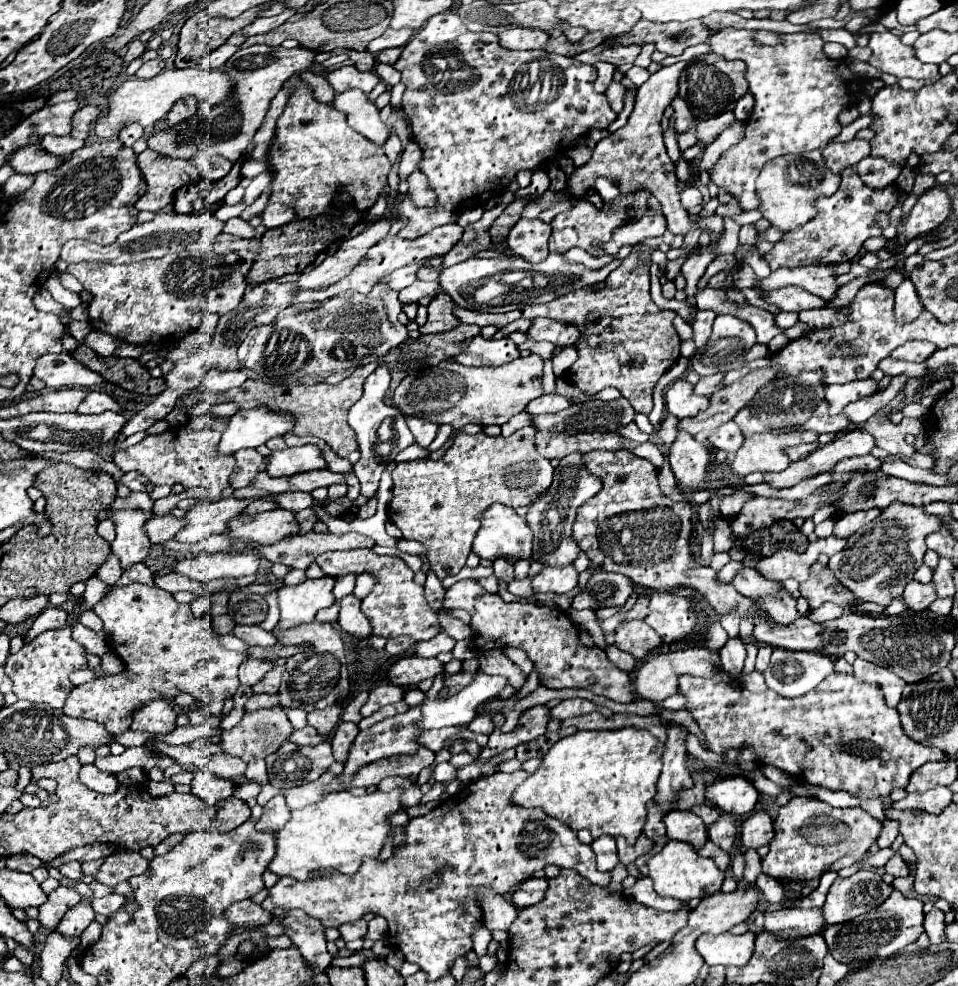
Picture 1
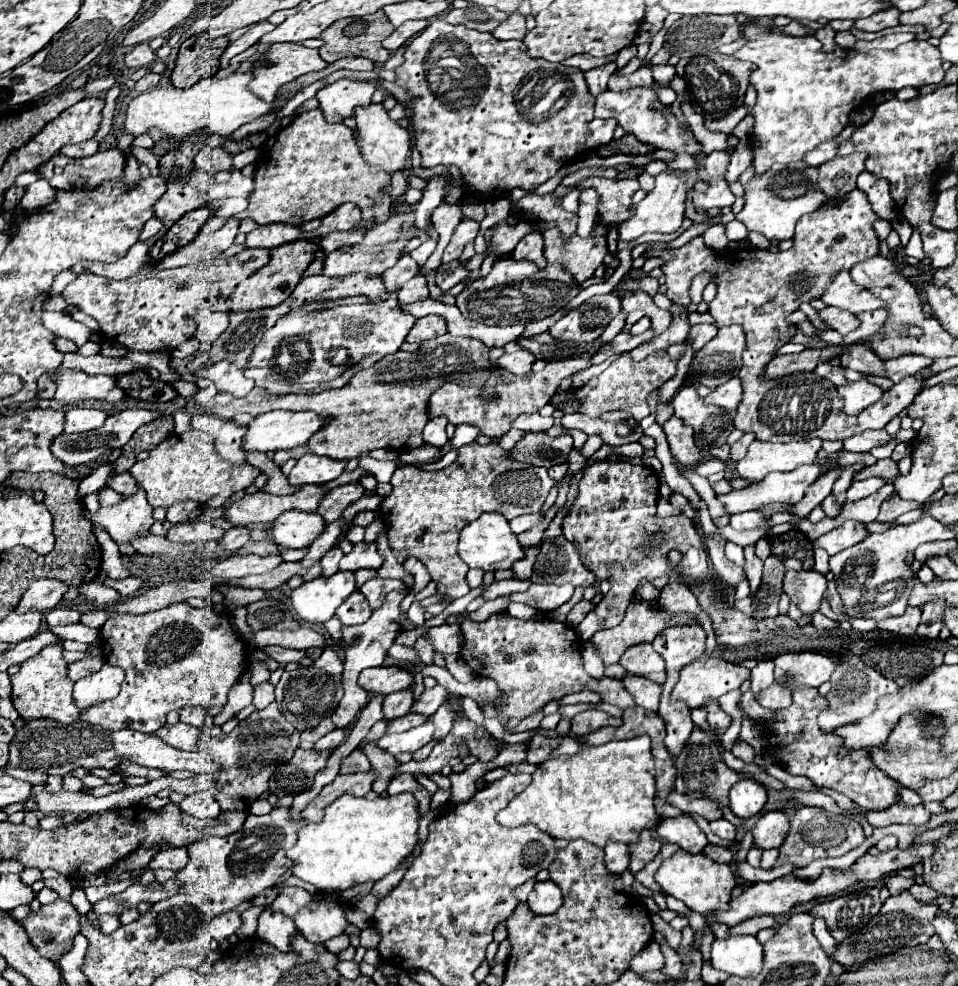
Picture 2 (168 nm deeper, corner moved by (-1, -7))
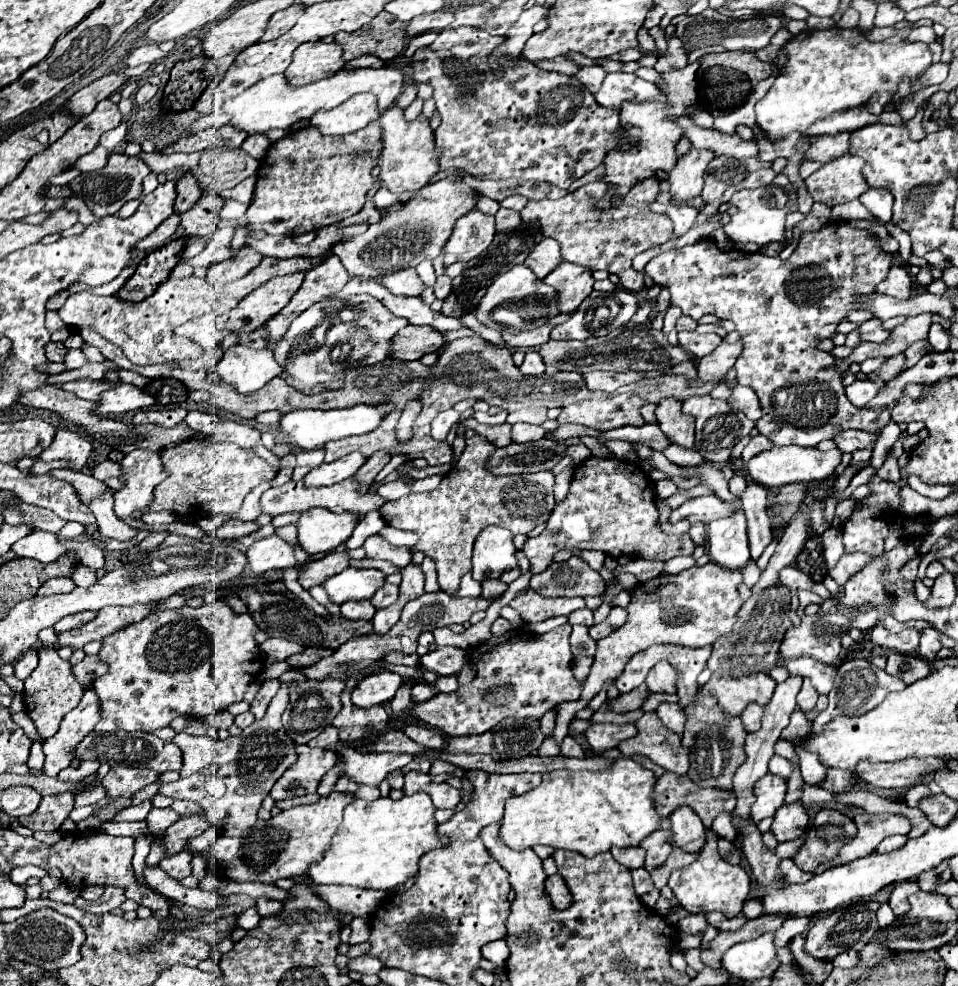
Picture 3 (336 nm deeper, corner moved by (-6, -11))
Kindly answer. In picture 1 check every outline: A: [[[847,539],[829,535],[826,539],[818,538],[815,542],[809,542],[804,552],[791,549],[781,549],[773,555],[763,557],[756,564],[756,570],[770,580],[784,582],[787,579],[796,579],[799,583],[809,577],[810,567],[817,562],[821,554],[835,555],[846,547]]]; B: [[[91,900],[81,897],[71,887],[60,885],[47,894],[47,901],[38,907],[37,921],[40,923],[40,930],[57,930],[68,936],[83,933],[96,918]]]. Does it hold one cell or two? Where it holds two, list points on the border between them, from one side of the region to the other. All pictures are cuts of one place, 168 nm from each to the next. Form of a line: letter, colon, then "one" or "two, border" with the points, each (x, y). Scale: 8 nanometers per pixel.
A: one
B: two, border (82, 897), (58, 922), (57, 929)

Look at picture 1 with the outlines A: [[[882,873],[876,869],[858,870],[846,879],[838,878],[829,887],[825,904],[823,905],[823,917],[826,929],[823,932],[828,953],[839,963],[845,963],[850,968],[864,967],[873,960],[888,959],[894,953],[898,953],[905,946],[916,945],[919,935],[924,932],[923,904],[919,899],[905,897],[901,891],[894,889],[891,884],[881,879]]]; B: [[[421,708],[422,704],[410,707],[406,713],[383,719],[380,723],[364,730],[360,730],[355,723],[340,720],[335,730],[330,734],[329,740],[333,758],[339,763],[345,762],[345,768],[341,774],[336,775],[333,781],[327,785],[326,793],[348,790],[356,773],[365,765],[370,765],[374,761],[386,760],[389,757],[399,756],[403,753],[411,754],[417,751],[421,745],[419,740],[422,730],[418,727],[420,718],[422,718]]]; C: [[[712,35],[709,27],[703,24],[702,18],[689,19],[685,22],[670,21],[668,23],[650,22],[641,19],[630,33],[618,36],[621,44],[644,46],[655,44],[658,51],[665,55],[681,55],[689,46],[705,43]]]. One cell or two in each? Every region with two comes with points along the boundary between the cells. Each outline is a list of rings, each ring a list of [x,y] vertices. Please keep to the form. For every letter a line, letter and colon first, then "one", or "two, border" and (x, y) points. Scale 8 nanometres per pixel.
A: two, border (894, 889), (880, 904), (863, 914), (859, 914), (841, 923), (826, 925)
B: two, border (360, 730), (349, 749), (346, 762)
C: one

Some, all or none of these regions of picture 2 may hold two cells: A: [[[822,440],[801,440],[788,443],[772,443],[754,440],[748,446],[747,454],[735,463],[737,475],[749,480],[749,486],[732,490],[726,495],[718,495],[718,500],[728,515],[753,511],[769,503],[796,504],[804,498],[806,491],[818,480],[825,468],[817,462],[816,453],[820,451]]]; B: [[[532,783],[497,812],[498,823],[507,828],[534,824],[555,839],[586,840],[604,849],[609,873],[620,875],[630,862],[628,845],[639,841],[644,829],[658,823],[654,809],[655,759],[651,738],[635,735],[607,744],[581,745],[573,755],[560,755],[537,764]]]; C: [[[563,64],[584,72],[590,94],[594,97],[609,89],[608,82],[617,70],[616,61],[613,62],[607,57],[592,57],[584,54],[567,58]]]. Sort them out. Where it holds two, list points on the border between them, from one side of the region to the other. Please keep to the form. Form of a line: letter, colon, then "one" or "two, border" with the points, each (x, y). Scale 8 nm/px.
A: two, border (816, 462), (800, 464), (789, 471), (770, 471), (761, 479), (751, 483)
B: two, border (627, 845), (621, 841), (610, 840), (604, 848)
C: two, border (612, 62), (606, 62), (584, 72)

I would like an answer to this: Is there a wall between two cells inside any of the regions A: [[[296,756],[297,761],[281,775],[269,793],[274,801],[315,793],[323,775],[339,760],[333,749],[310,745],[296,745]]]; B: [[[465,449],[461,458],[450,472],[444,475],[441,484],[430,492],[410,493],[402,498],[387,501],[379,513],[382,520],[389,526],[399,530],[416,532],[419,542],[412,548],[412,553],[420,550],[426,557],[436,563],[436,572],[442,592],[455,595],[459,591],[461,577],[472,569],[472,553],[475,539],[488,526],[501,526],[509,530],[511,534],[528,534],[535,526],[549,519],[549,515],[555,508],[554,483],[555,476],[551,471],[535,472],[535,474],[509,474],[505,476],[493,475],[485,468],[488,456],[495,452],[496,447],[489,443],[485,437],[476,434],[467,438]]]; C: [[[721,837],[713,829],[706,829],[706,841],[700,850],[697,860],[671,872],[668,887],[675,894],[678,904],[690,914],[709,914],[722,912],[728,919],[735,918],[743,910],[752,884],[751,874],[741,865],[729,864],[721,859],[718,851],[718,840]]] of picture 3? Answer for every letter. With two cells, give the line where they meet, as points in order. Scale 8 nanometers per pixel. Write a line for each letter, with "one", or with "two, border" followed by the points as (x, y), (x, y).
A: one
B: one
C: one

